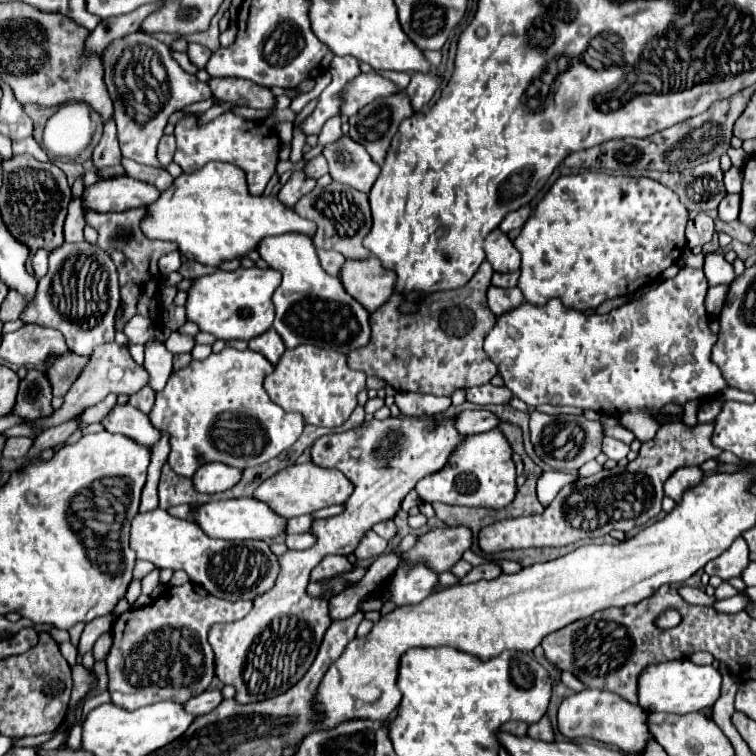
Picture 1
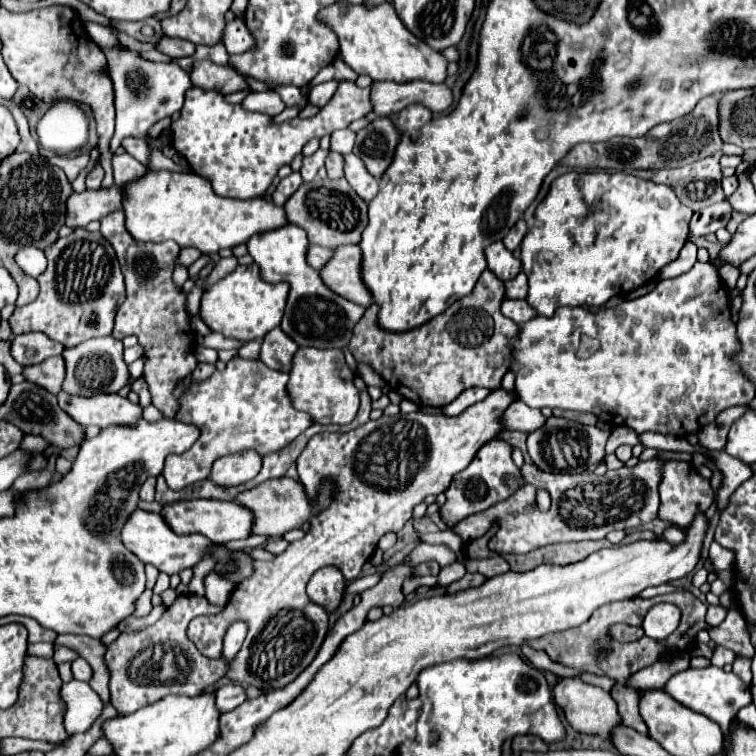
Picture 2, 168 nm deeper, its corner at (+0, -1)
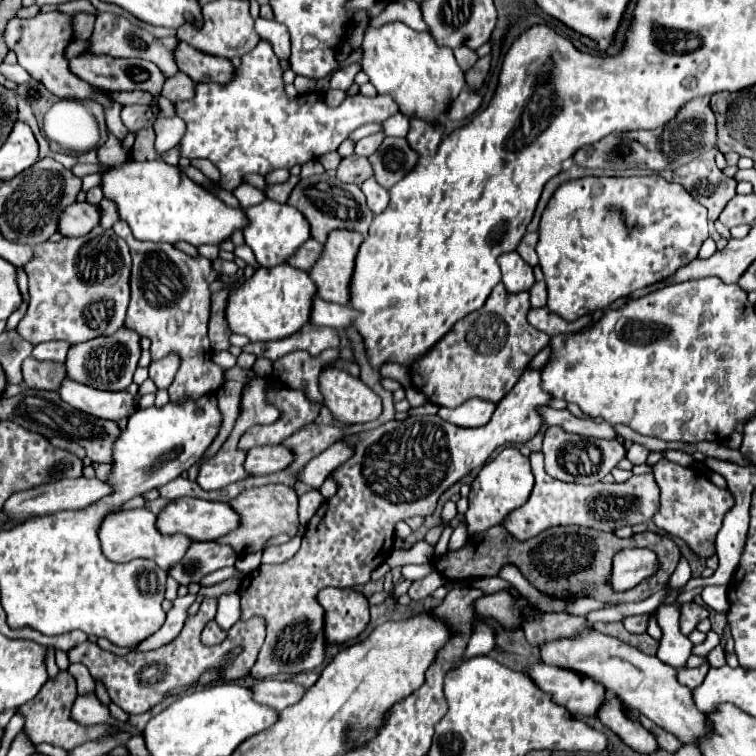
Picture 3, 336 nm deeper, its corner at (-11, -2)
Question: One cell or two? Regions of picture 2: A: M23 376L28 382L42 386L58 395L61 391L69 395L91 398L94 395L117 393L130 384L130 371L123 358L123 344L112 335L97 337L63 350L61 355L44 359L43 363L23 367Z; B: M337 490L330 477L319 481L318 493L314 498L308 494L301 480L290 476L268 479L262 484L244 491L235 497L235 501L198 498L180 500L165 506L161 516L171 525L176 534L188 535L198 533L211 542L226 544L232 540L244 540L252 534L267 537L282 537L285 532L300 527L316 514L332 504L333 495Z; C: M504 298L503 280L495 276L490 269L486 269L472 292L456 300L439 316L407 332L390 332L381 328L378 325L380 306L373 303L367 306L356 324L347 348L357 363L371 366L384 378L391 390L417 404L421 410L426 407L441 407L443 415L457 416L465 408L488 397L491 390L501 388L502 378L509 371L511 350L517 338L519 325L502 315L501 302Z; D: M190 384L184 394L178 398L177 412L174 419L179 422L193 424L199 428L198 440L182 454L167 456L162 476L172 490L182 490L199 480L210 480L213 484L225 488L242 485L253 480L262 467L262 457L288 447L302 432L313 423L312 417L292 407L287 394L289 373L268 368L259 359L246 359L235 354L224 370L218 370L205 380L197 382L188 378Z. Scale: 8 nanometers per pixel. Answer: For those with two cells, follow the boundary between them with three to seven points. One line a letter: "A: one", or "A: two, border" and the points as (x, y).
A: two, border (61, 355), (65, 363), (65, 376), (61, 385), (62, 390)
B: two, border (235, 501), (248, 507), (253, 512), (254, 520), (251, 528), (253, 533)
C: two, border (490, 391), (486, 387), (481, 386), (468, 387), (449, 403), (441, 407)
D: two, border (261, 457), (254, 450), (222, 455), (212, 464), (206, 476), (207, 478)

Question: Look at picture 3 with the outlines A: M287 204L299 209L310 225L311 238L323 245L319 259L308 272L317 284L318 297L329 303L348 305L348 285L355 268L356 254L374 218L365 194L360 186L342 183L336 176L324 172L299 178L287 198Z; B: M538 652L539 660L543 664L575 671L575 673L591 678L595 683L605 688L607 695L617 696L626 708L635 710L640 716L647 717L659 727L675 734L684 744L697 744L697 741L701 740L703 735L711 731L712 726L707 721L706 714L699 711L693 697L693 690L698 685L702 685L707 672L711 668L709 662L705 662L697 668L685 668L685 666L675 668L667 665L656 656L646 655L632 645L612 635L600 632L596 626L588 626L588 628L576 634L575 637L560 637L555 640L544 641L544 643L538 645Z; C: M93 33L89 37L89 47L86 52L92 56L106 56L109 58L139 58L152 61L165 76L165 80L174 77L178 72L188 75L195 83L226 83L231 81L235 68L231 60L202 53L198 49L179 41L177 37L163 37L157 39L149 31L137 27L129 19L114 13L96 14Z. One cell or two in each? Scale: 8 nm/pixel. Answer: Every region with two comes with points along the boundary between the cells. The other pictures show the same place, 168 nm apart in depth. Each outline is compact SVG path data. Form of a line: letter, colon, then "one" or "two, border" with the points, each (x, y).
A: two, border (363, 236), (354, 229), (333, 228), (326, 235), (322, 244)
B: two, border (678, 668), (676, 678), (692, 691)
C: two, border (179, 41), (171, 52), (179, 71)

